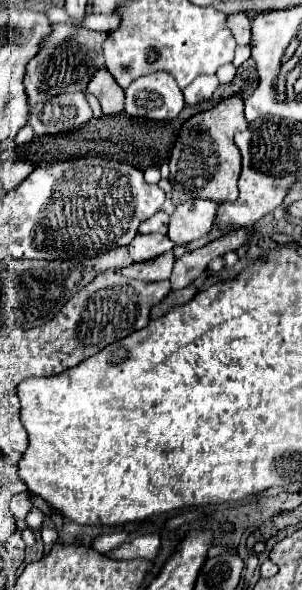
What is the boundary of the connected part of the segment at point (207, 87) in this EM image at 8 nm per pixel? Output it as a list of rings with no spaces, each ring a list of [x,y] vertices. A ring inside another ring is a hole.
[[[199,75],[199,79],[195,79],[191,85],[187,85],[183,89],[185,103],[195,105],[195,103],[209,99],[213,95],[213,91],[217,89],[217,85],[219,85],[219,81],[215,75]]]

